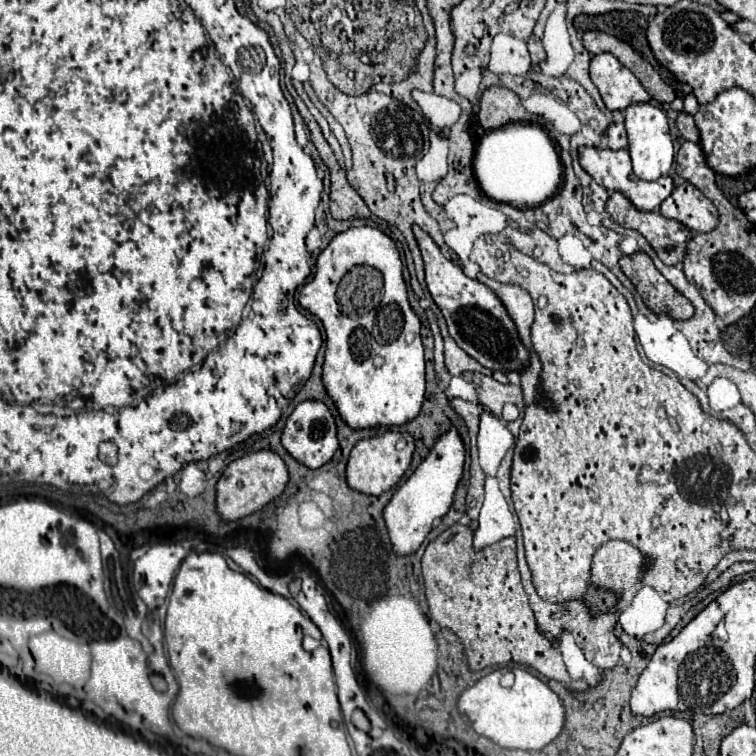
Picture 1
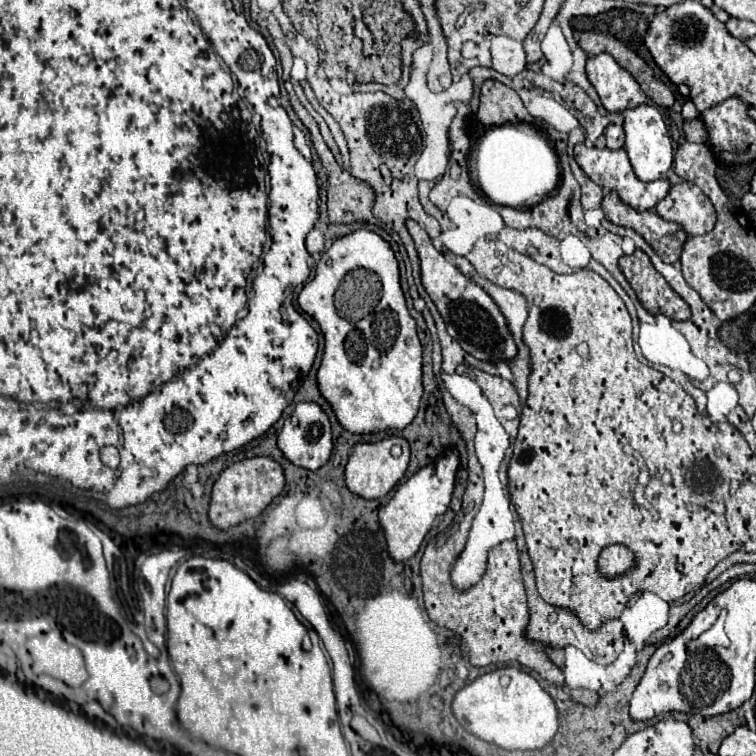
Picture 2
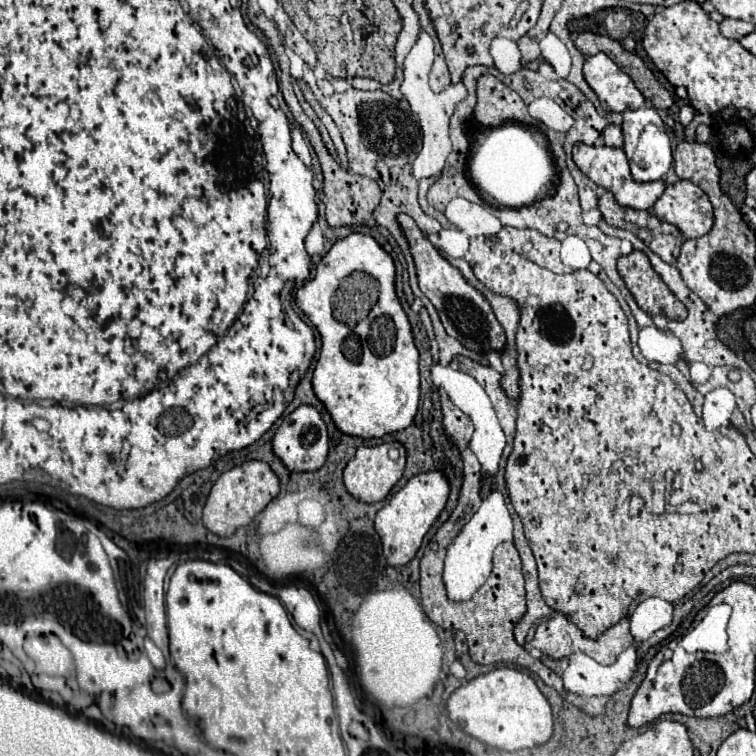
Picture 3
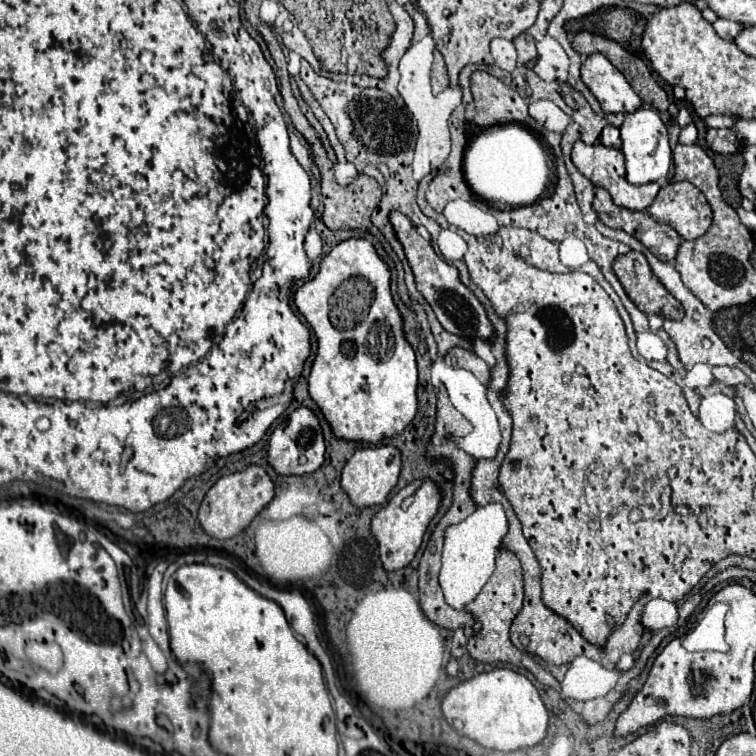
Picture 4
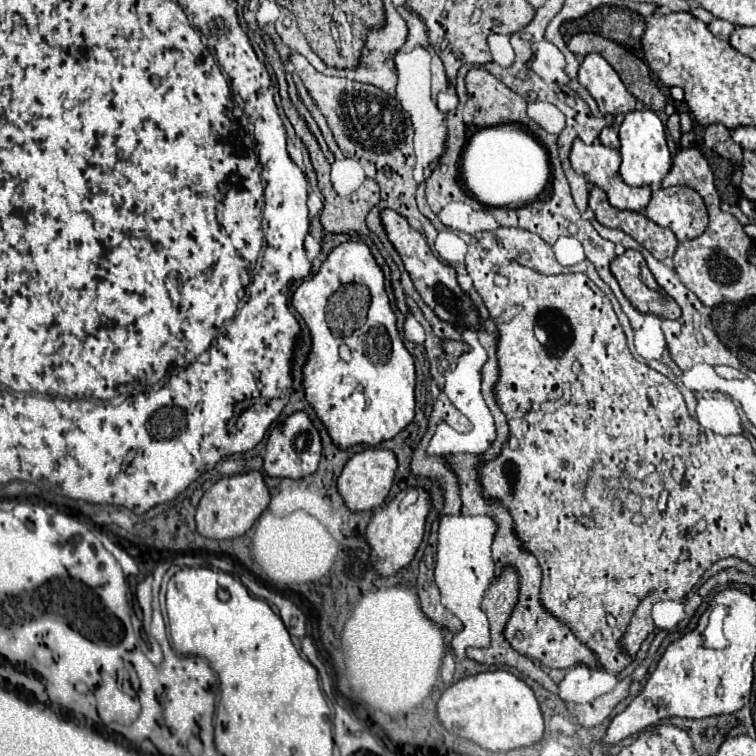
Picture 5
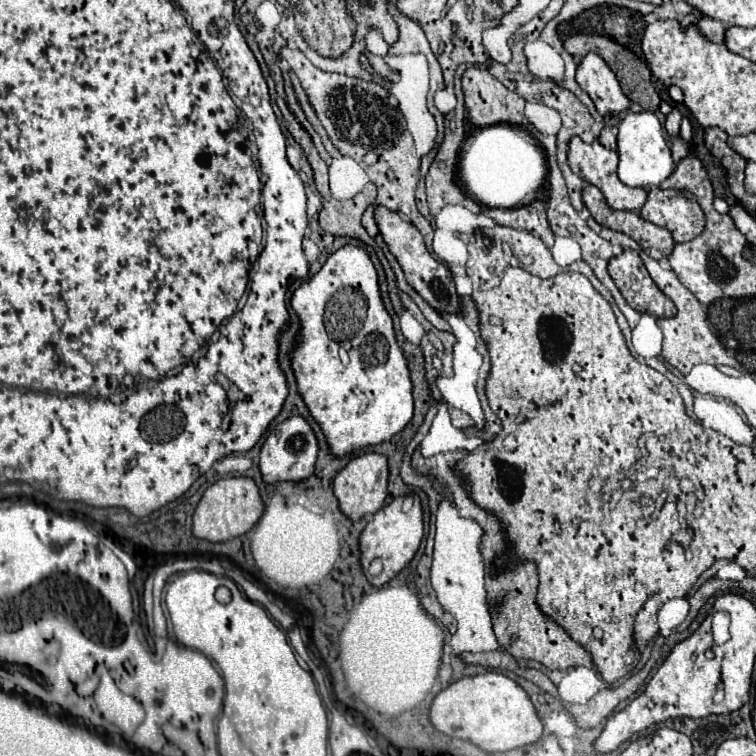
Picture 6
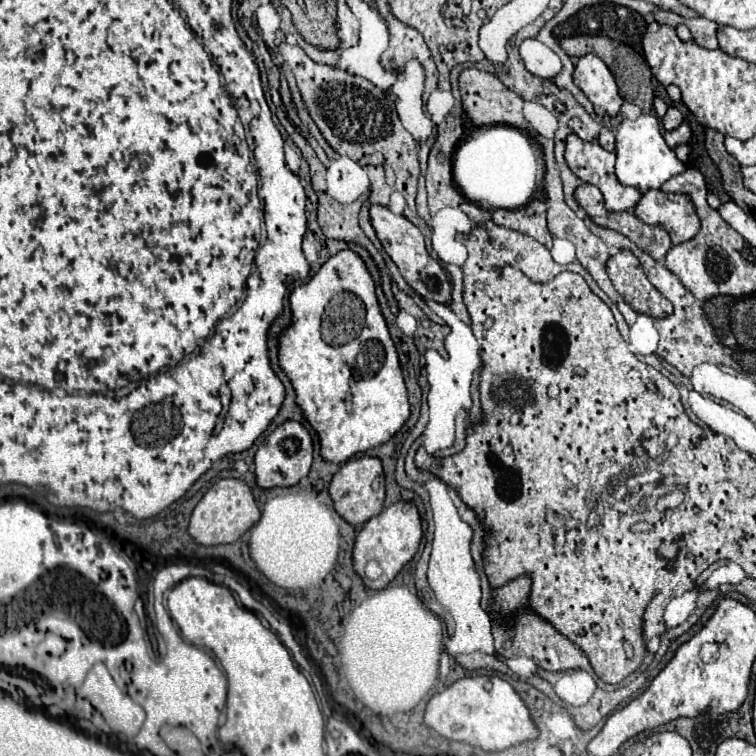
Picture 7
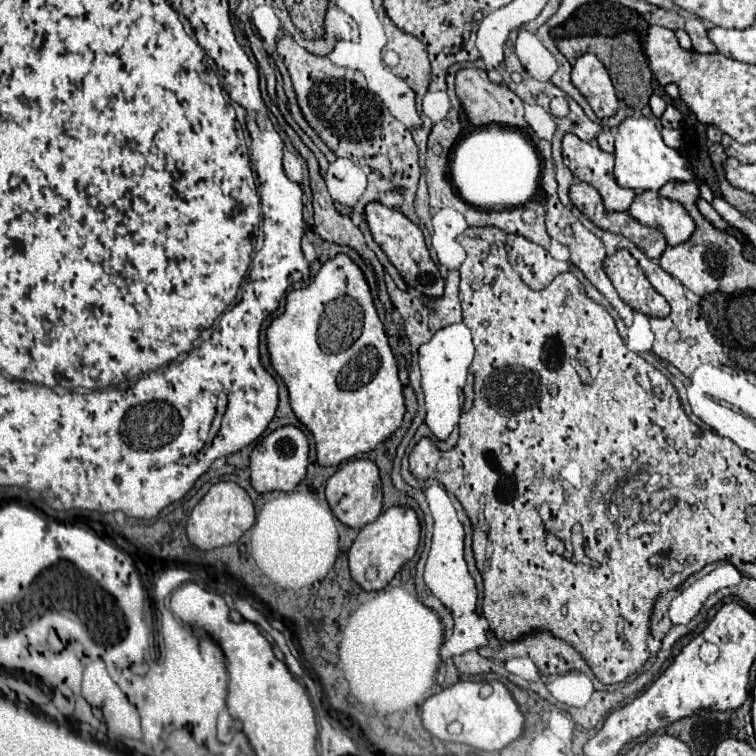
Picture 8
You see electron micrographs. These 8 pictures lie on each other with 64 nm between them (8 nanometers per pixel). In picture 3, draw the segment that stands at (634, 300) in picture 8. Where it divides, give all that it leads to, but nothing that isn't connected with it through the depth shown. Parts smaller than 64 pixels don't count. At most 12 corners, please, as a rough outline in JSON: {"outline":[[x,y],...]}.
{"outline":[[644,252],[620,256],[618,272],[644,312],[688,316]]}

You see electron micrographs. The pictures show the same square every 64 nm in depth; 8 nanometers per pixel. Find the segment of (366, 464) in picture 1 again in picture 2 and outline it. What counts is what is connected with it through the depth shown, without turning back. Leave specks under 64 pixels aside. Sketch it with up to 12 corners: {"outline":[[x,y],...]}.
{"outline":[[402,436],[360,442],[346,464],[346,486],[368,500],[404,476]]}

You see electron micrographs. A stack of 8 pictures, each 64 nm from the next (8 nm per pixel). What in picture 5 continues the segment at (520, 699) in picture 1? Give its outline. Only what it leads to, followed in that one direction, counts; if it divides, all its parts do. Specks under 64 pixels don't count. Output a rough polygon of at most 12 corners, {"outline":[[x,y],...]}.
{"outline":[[506,670],[452,684],[438,718],[492,752],[542,740],[532,688]]}

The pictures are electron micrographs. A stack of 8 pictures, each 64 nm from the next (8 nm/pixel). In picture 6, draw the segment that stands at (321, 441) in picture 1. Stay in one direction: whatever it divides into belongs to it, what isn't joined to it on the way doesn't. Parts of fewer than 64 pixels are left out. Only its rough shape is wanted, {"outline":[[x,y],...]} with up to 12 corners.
{"outline":[[302,416],[268,434],[260,452],[270,484],[314,472],[318,440]]}

